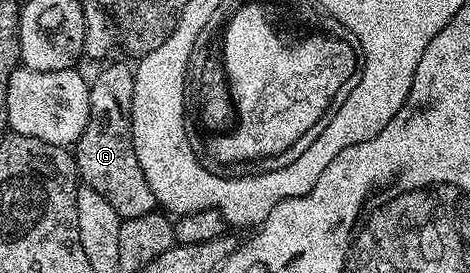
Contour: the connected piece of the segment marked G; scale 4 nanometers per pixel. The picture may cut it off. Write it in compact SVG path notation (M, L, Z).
M110 61L89 82L89 123L85 126L81 138L75 143L75 161L77 173L84 185L90 186L122 220L135 216L147 216L158 209L157 197L151 192L151 184L147 184L147 176L143 176L143 168L139 168L139 160L133 147L133 128L130 118L133 112L133 93L135 92L135 70L125 62Z

